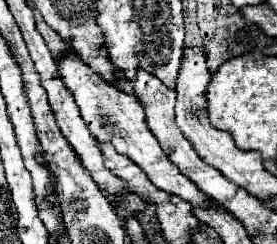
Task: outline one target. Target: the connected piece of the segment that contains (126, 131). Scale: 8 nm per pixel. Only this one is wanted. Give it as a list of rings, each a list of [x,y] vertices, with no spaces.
[[[69,46],[65,52],[61,52],[57,66],[59,66],[63,84],[67,86],[67,90],[71,90],[71,94],[81,110],[81,118],[83,118],[85,126],[89,128],[89,132],[95,136],[97,142],[111,144],[119,154],[123,154],[123,156],[131,158],[135,164],[139,164],[141,170],[147,174],[147,178],[157,188],[171,192],[197,208],[209,210],[211,206],[215,206],[217,210],[225,210],[223,206],[213,202],[205,192],[201,192],[195,182],[191,182],[187,176],[183,176],[179,172],[179,168],[167,158],[167,154],[161,150],[157,138],[151,134],[147,120],[145,120],[145,110],[135,96],[127,96],[115,84],[103,80],[97,72],[93,72],[87,64],[83,64],[83,60],[79,60],[79,56]]]

